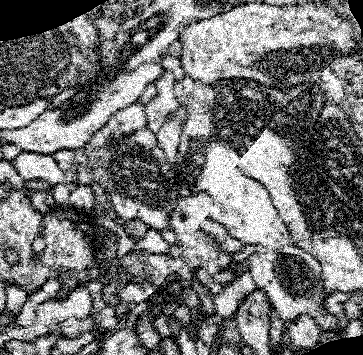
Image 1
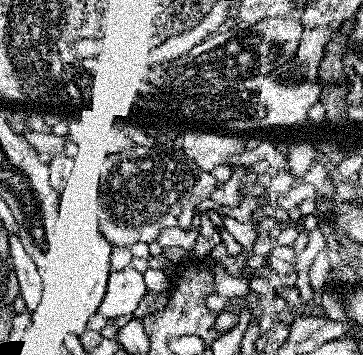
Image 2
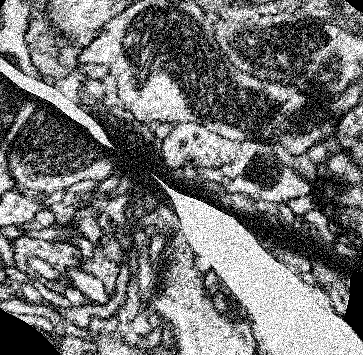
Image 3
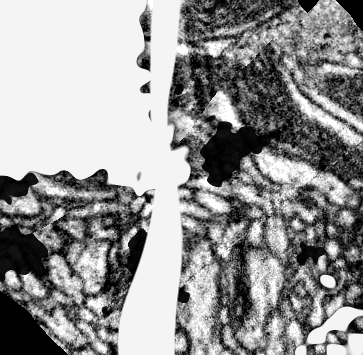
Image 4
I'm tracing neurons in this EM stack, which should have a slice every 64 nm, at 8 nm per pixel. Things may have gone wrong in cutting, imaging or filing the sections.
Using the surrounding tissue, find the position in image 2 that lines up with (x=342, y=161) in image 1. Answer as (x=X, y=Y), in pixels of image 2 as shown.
(x=199, y=74)

